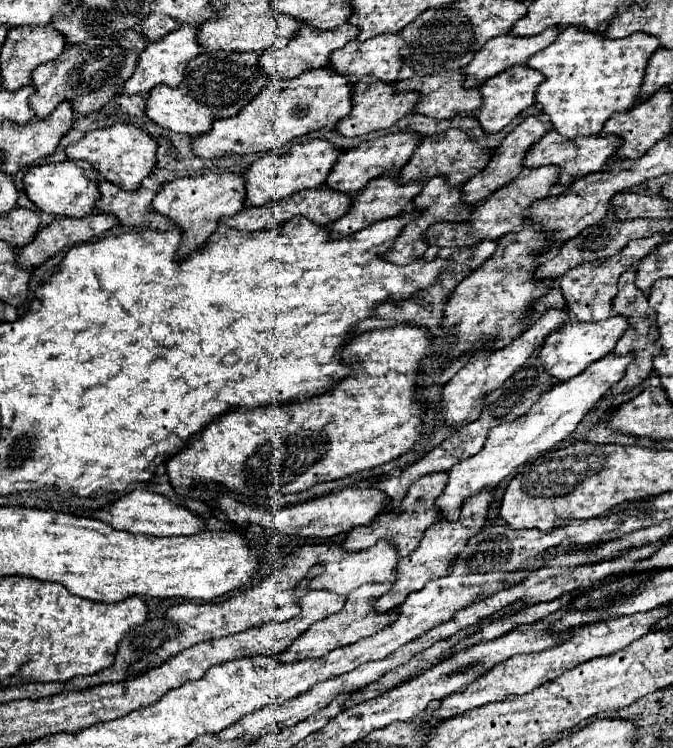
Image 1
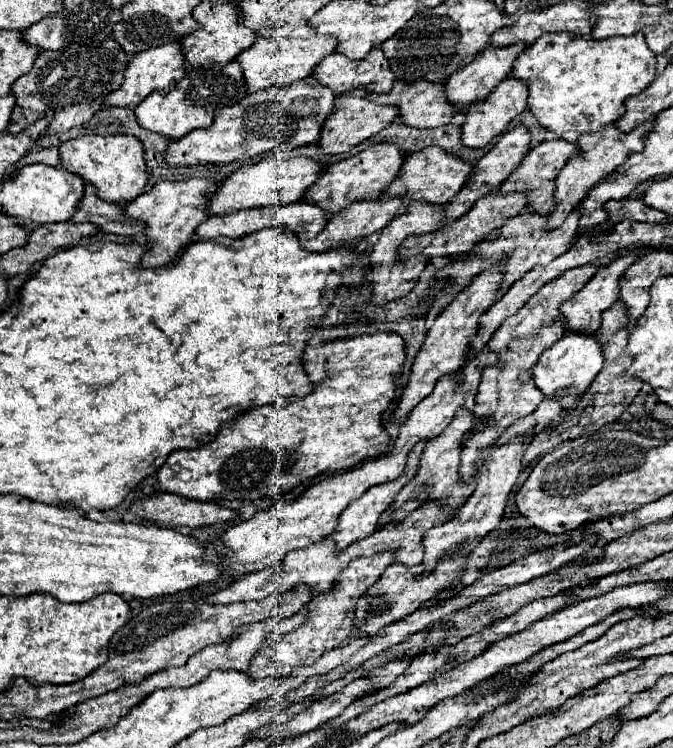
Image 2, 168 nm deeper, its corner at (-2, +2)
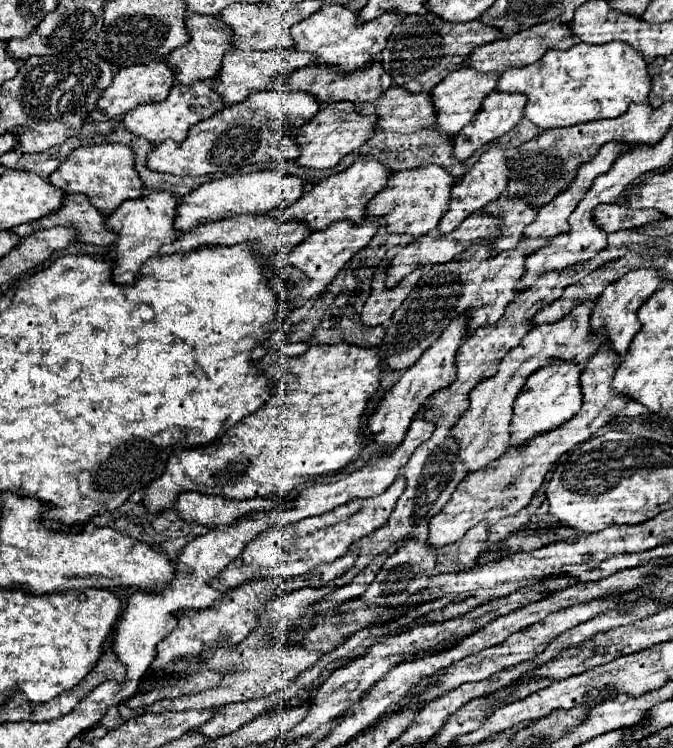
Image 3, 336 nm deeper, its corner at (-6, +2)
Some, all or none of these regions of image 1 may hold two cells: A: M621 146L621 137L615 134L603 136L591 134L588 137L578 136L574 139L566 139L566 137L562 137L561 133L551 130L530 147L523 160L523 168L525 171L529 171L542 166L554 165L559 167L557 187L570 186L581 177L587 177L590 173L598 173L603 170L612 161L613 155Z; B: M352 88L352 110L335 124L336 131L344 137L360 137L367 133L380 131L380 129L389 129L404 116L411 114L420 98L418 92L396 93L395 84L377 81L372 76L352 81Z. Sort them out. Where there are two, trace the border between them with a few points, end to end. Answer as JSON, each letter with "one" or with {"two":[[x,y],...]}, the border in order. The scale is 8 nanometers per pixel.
{"A":"one","B":"one"}

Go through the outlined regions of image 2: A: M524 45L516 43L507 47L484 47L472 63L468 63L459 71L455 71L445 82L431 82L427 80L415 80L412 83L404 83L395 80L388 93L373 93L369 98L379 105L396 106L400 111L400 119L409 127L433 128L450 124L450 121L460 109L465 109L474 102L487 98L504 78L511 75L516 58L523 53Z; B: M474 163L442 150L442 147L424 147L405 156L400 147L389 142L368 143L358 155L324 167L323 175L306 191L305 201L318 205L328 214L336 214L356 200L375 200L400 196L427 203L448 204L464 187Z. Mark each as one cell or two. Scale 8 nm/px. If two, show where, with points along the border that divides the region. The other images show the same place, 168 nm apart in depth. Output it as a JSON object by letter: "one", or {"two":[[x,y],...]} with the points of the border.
{"A":{"two":[[445,82],[446,98],[459,109]]},"B":{"two":[[405,156],[399,172],[382,192],[382,196]]}}

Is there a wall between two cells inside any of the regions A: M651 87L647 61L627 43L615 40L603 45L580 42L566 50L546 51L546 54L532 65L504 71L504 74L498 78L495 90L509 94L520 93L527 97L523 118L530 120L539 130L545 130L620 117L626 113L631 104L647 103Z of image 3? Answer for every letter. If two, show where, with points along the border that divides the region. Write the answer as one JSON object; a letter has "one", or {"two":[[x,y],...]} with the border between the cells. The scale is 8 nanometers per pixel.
{"A":"one"}

